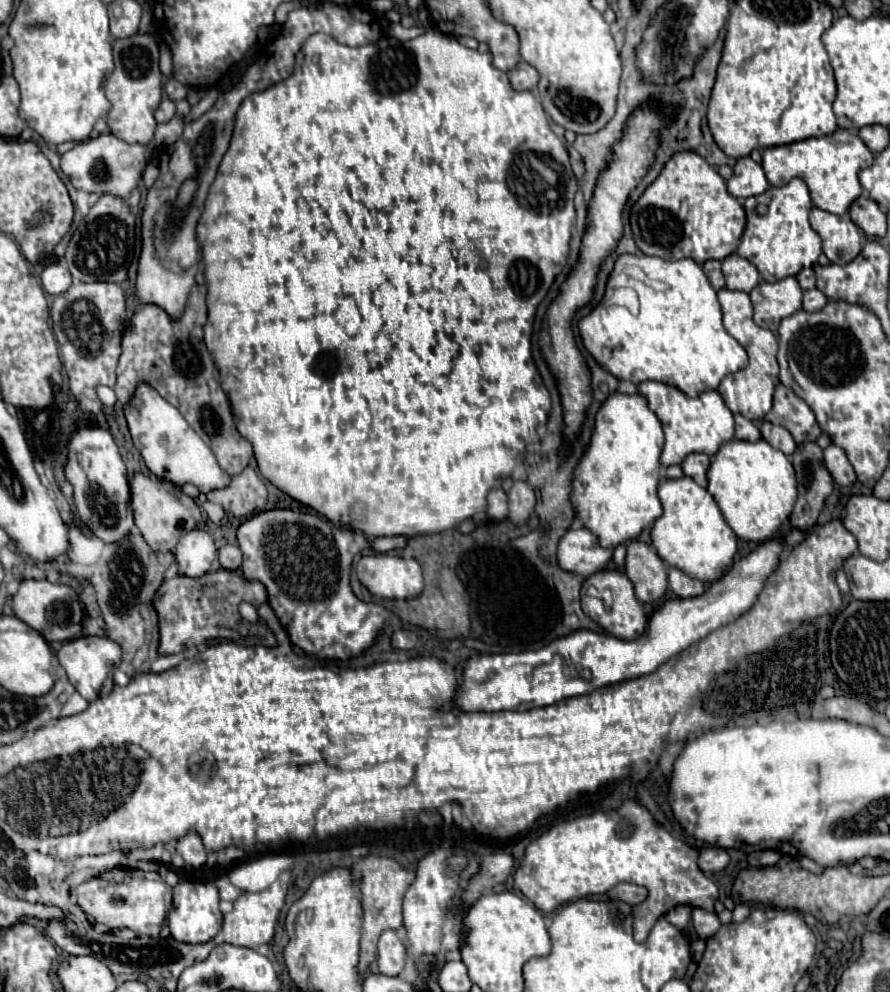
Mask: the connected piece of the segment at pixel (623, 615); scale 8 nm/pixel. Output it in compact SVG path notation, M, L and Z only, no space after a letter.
M605 569L605 571L599 571L599 573L595 573L593 577L589 577L585 585L595 585L599 591L609 587L609 589L613 591L613 605L611 605L611 609L605 609L599 599L587 597L587 595L583 595L583 599L581 599L583 611L585 611L595 623L599 623L605 631L609 631L613 637L625 639L625 641L637 639L637 635L641 635L641 631L645 631L645 625L647 625L645 611L643 611L641 603L637 601L635 591L633 591L633 585L631 585L631 581L629 581L629 577L627 577L625 573L615 571L615 569Z

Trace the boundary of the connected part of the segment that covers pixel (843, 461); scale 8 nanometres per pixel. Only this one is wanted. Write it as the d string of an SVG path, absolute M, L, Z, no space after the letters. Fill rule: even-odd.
M829 445L825 451L825 467L829 469L833 481L837 485L853 485L855 483L855 471L851 463L847 461L845 451L841 451L837 445Z

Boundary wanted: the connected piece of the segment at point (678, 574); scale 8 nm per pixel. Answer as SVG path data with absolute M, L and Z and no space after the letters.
M675 567L669 569L669 585L677 597L697 597L705 591L705 585L699 579Z

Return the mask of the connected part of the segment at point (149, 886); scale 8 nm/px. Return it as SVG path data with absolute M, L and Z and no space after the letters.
M131 877L121 883L103 883L91 879L77 887L77 903L89 919L113 929L131 929L149 937L159 937L165 917L171 907L171 887L161 879L143 879Z

